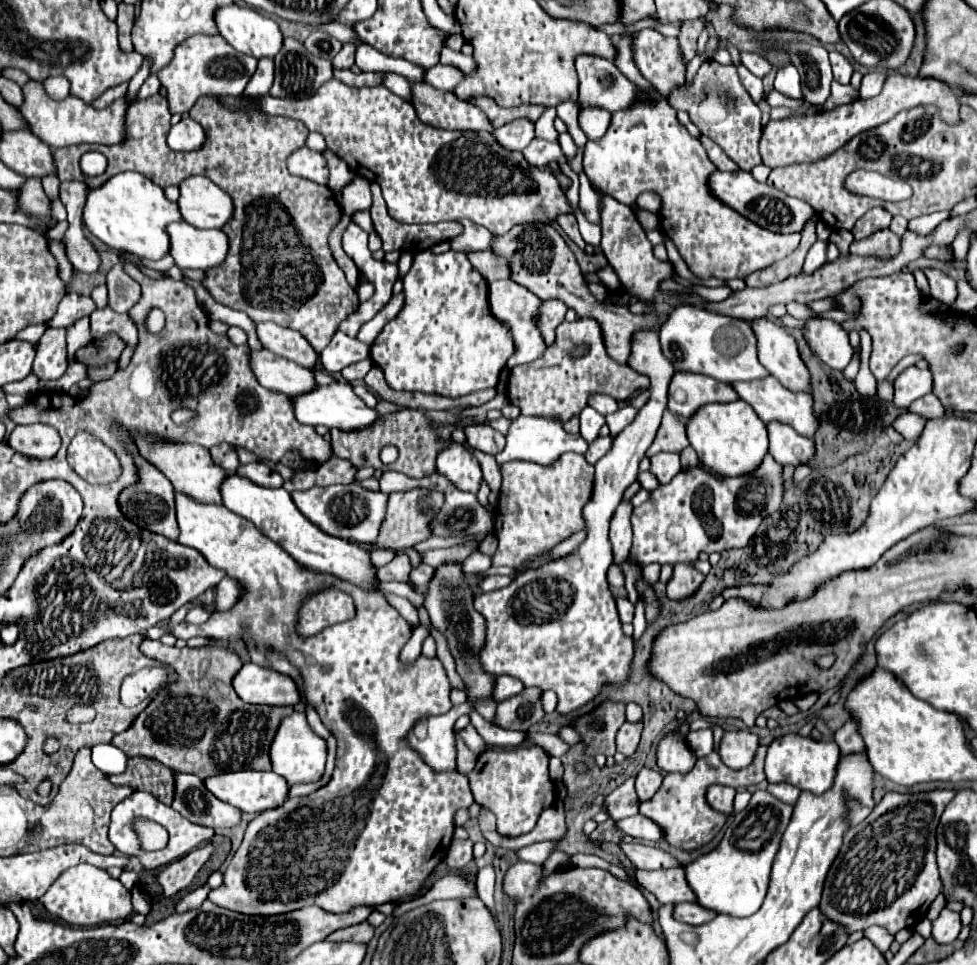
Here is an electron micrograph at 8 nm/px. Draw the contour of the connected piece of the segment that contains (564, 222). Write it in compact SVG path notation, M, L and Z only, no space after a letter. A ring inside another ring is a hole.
M562 214L562 218L558 218L558 224L560 224L560 228L566 232L566 236L580 248L580 250L584 250L584 246L586 246L586 242L582 240L582 236L580 236L580 232L578 232L578 222L576 222L576 218L572 216L572 214Z

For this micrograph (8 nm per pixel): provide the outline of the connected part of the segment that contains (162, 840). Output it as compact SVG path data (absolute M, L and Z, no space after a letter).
M138 822L136 830L138 830L138 836L140 836L142 846L146 848L146 851L160 850L167 845L168 832L154 822Z

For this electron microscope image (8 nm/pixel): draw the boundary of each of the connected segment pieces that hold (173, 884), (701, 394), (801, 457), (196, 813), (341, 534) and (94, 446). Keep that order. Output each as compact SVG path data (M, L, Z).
M202 846L202 848L192 850L184 858L174 860L172 864L168 864L156 876L158 884L164 888L164 896L174 896L176 892L186 890L192 884L194 876L200 872L200 868L210 860L210 856L212 856L212 850Z
M676 372L670 380L668 410L682 418L690 418L700 406L708 402L732 402L738 394L724 382L714 382L704 374Z
M768 422L768 438L770 448L768 452L780 462L780 464L804 464L810 462L814 456L814 444L810 438L802 438L792 426L782 426L780 422Z
M174 772L174 776L172 808L184 818L208 828L232 828L240 822L240 812L210 794L198 776L186 772Z
M352 482L346 486L326 486L326 488L310 488L294 492L292 498L296 498L298 510L314 522L320 530L326 530L326 534L334 534L336 538L346 538L350 542L358 544L372 544L378 538L380 524L386 514L386 502L388 496L384 492L370 492L364 490L360 484Z
M80 432L68 446L68 464L92 484L112 482L120 474L116 454L92 434Z

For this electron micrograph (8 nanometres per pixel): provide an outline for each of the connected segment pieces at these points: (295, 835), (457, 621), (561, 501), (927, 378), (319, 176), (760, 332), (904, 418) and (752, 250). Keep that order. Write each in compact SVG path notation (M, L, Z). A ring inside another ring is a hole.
M176 492L176 516L180 526L178 542L202 552L208 564L236 578L246 588L246 592L232 610L212 614L206 624L196 626L182 620L178 626L170 628L170 620L162 620L158 628L180 640L206 636L212 640L230 642L242 638L242 624L248 624L248 630L260 648L278 650L296 668L300 668L310 706L316 708L322 724L338 742L332 780L310 796L288 798L282 806L258 814L248 824L242 846L224 872L224 884L212 890L208 900L216 902L222 908L250 916L274 916L304 906L320 906L326 912L338 914L348 912L360 904L376 906L422 896L426 880L430 878L432 870L444 860L446 850L452 842L454 812L458 808L470 808L474 804L474 796L464 774L454 770L432 770L422 760L422 756L408 746L406 740L408 732L418 720L446 714L452 708L450 682L442 662L438 658L418 656L416 662L404 664L400 660L400 650L410 640L412 626L398 614L396 608L386 602L382 594L366 594L366 590L362 590L360 586L344 582L336 576L326 576L302 568L286 550L282 550L282 546L258 532L246 518L226 510L224 506L194 502L194 498L182 492ZM320 586L346 590L354 598L356 618L350 622L334 624L312 638L302 638L294 634L296 614Z
M444 564L436 570L432 582L426 588L426 610L430 614L432 624L442 630L448 638L452 656L456 660L456 670L460 670L460 676L470 692L472 698L492 698L492 688L494 688L494 676L486 674L480 664L478 664L478 654L486 638L486 626L484 618L474 610L472 606L472 592L464 580L462 574L462 564Z
M568 452L556 460L552 468L514 460L502 464L502 476L498 510L494 512L494 536L498 538L498 550L492 556L492 566L520 568L524 562L546 554L586 526L582 508L590 500L594 466L590 466L584 456Z
M910 366L896 378L894 390L894 404L898 408L908 408L916 398L932 392L932 374Z
M300 148L288 158L288 168L292 174L312 180L316 184L328 182L328 162L320 152Z
M756 318L750 326L758 342L758 358L762 366L782 386L810 392L810 374L798 354L796 340L786 332L786 328L768 318Z
M904 412L894 420L894 430L898 434L902 434L902 438L906 438L906 440L918 438L922 434L924 426L926 426L926 420L922 416L910 414L910 412Z
M630 32L612 36L612 42L618 50L614 64L630 82L648 92L648 98L636 98L630 108L614 112L606 136L586 144L584 172L592 188L629 206L644 191L658 192L662 196L662 230L672 238L688 268L698 278L746 278L792 254L800 244L800 234L776 234L764 230L728 206L722 206L722 202L710 194L708 178L716 166L708 160L700 140L690 136L678 122L676 110L670 106L668 98L658 94L634 66Z

